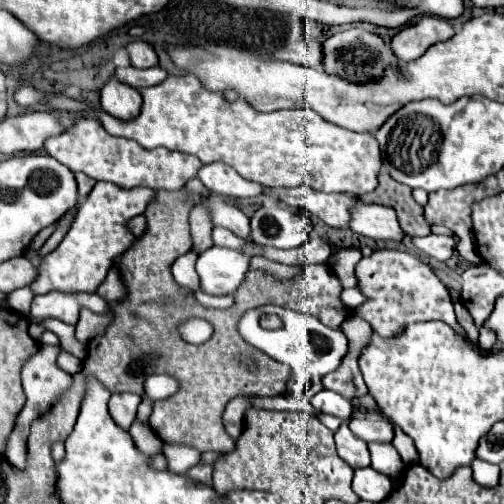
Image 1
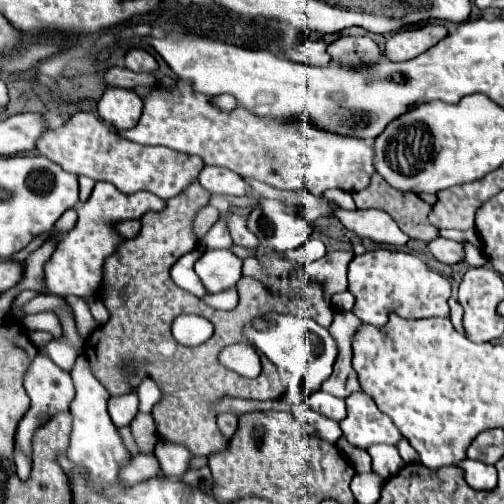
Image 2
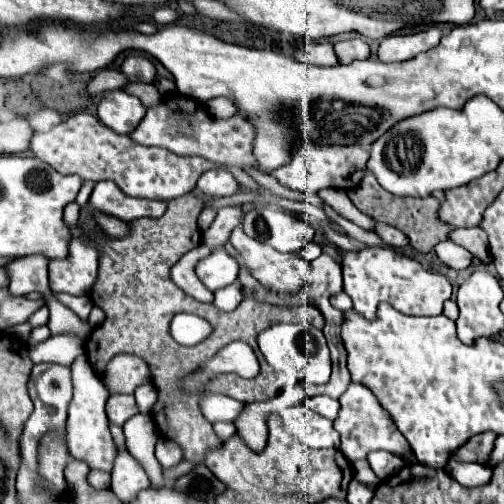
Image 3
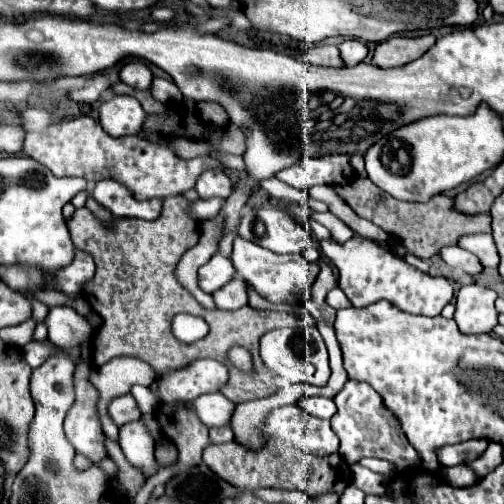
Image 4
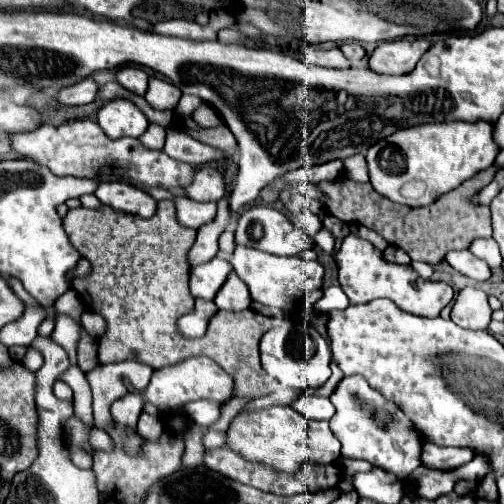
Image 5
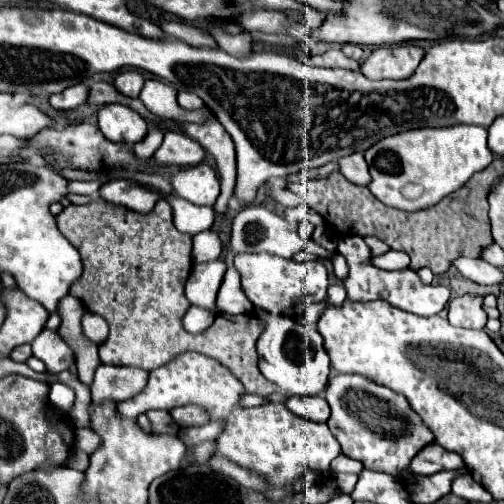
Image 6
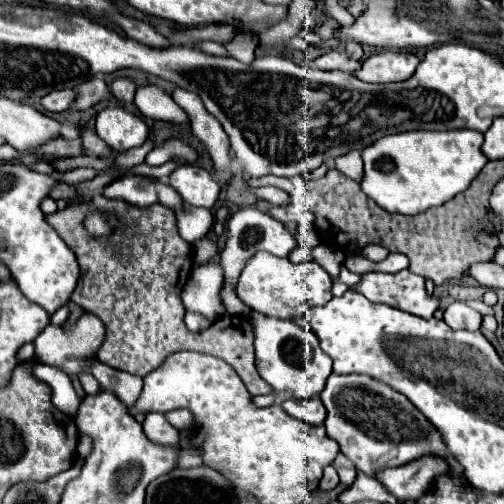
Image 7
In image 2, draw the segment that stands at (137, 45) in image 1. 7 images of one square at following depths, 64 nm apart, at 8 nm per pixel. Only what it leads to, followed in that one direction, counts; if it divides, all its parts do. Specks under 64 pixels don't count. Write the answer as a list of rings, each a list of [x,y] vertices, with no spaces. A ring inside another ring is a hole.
[[[132,48],[126,54],[126,62],[124,66],[132,72],[156,72],[158,64],[154,60],[154,56],[150,56],[146,50],[142,48]]]

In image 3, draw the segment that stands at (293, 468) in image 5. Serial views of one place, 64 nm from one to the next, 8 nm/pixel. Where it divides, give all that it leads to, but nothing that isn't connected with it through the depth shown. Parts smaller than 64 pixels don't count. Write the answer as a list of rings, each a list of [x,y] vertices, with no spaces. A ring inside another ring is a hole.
[[[304,404],[280,410],[278,420],[288,434],[298,436],[298,440],[304,442],[308,448],[320,450],[340,446],[340,436],[332,428],[332,420],[314,414]]]

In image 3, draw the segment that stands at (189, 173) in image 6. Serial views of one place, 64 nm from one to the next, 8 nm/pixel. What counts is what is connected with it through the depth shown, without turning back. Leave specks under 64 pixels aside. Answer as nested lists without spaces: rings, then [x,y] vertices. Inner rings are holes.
[[[208,170],[200,176],[198,180],[198,188],[208,196],[208,198],[216,198],[216,196],[232,196],[238,190],[238,182],[236,178],[226,172],[226,170]]]

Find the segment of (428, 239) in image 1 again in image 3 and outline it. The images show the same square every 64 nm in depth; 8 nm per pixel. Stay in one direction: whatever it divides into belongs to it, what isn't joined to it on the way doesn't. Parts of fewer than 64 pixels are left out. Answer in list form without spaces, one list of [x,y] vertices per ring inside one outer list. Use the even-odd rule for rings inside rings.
[[[452,240],[440,242],[440,244],[434,248],[434,252],[436,252],[436,256],[438,256],[444,264],[448,264],[452,270],[466,270],[466,268],[472,266],[472,260],[474,260],[474,256],[472,256],[466,248],[454,244]]]

